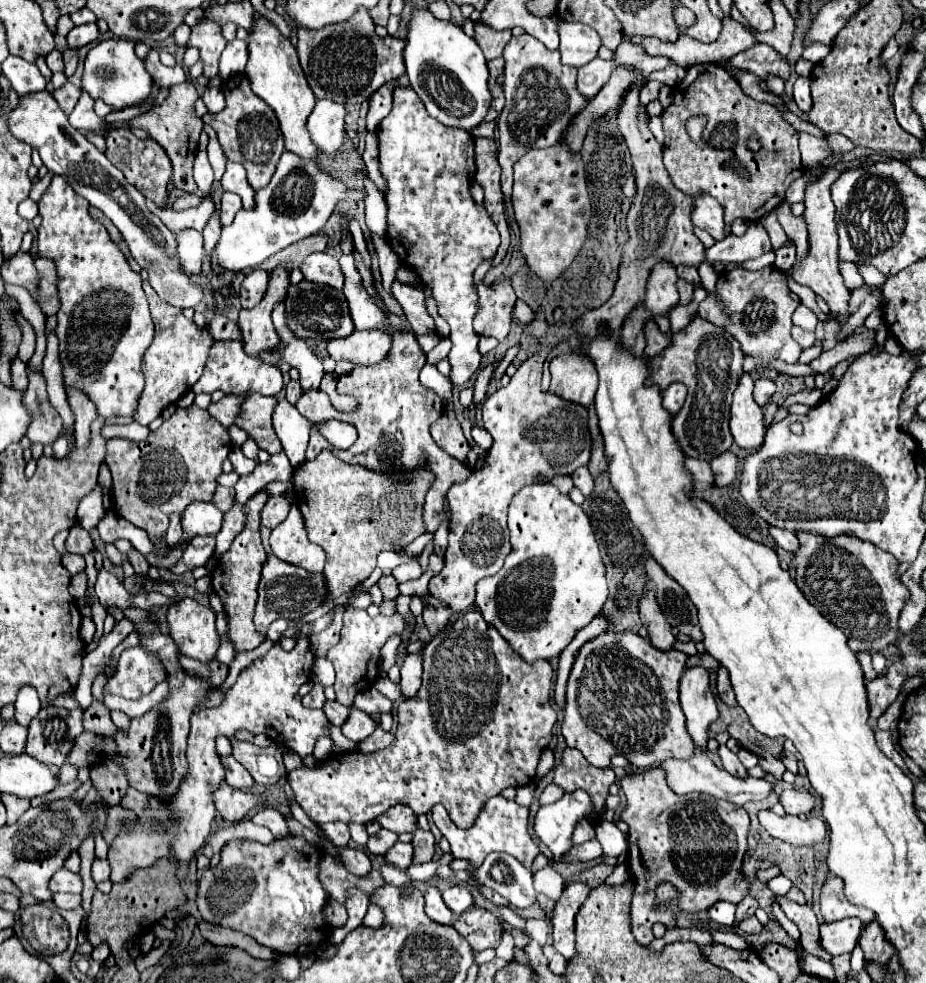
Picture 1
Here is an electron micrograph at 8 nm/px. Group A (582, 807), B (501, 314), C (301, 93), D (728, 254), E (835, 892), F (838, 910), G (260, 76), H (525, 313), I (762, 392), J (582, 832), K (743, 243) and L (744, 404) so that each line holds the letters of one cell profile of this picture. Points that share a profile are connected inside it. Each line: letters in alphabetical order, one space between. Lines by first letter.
A
B
C G
D K
E F
H
I
J
L

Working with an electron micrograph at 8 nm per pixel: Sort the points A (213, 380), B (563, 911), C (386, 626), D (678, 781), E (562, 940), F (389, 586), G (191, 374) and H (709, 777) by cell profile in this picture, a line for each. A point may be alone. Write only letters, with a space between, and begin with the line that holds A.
A
B E
C
D H
F
G

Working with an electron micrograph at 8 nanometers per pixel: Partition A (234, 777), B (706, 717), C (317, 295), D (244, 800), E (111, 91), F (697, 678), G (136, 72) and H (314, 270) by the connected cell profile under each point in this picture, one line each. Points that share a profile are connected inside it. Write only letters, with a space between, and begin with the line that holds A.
A
B F
C
D
E G
H

